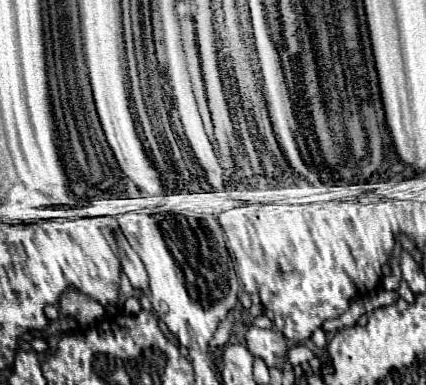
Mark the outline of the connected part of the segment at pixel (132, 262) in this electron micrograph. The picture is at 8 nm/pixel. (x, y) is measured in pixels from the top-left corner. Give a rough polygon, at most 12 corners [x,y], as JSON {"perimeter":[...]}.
{"perimeter":[[115,229],[123,273],[135,289],[149,295],[143,261],[125,235]]}

